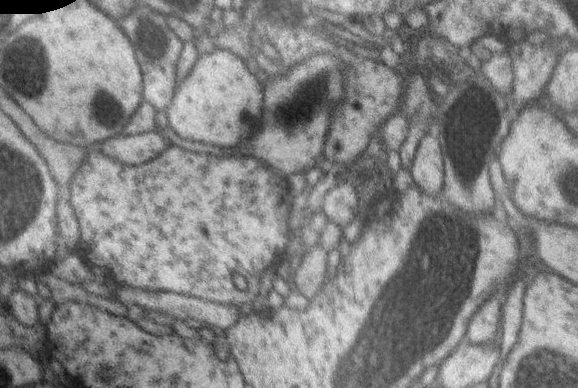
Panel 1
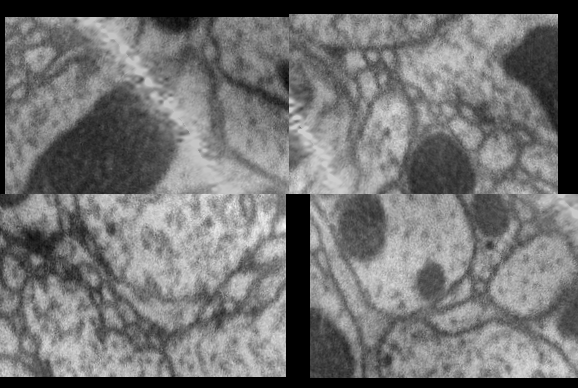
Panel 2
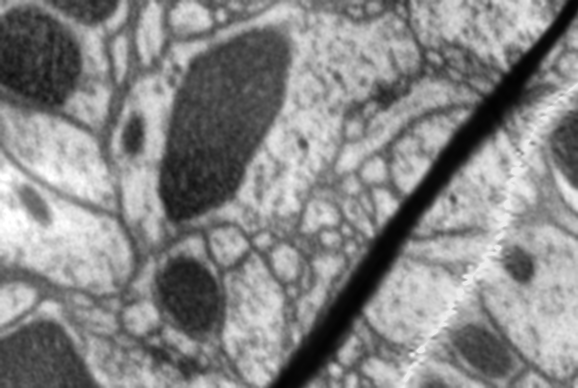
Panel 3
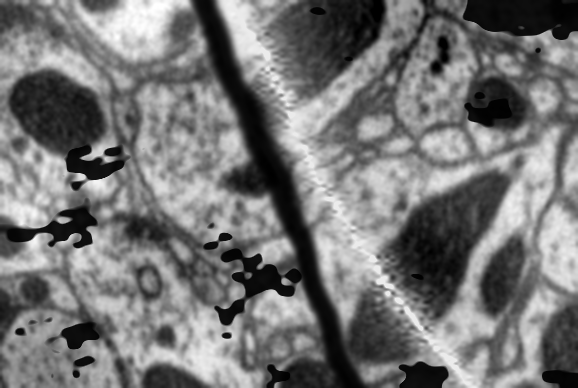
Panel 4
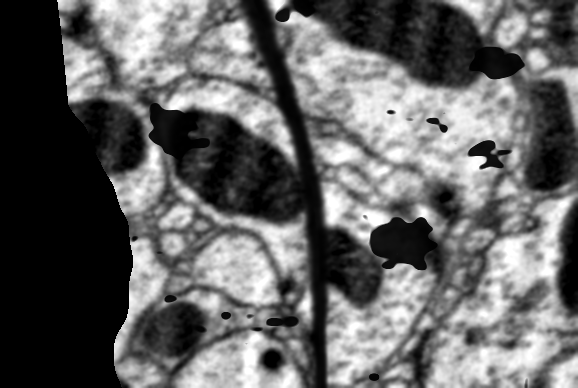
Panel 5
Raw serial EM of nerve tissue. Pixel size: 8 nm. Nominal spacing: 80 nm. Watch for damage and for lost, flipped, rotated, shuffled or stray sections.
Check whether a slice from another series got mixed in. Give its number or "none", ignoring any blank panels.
none

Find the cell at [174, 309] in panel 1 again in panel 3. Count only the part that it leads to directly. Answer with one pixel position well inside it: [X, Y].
[428, 91]

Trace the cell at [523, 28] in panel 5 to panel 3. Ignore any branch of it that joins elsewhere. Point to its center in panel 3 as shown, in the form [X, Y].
[188, 15]

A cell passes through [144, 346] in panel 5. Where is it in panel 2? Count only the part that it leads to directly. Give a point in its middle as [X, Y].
[496, 227]

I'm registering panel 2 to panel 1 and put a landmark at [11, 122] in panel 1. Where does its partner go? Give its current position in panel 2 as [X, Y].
[337, 285]

